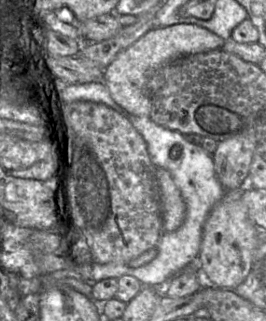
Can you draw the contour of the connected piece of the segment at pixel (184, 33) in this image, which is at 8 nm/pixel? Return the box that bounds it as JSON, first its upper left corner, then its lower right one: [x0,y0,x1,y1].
[102,24,224,117]

